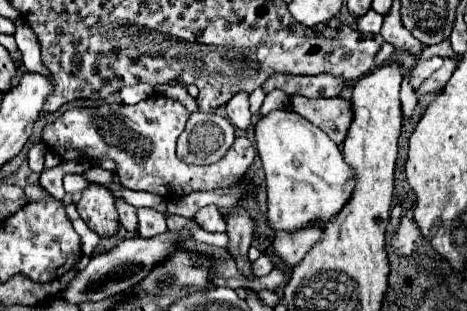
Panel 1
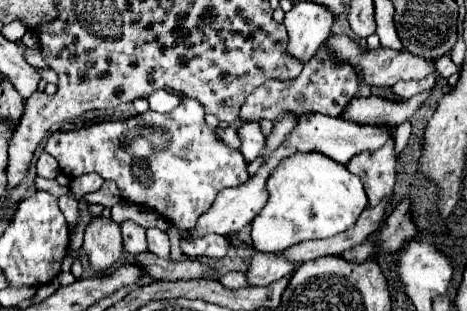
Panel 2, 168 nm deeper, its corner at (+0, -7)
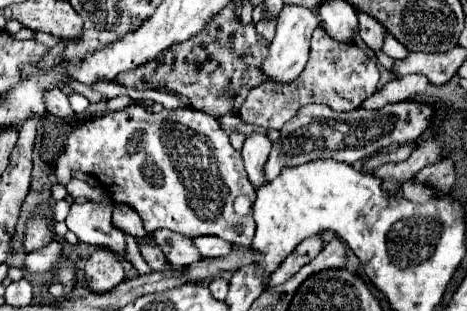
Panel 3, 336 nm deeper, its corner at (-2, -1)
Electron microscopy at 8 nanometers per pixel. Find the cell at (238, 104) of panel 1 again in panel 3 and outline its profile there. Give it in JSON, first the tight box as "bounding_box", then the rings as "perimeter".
{"bounding_box":[242,134,272,190],"perimeter":[[[252,134],[246,138],[244,148],[242,148],[242,158],[244,158],[244,170],[248,174],[250,184],[258,190],[262,184],[266,184],[264,176],[264,164],[268,160],[272,142],[264,134]]]}

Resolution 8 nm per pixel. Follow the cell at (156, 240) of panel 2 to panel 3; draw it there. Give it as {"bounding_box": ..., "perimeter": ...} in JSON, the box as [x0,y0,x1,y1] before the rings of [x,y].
{"bounding_box":[152,230,204,266],"perimeter":[[[158,230],[156,234],[152,234],[158,242],[158,246],[162,248],[162,252],[166,254],[168,262],[174,266],[190,266],[194,262],[200,262],[204,256],[198,252],[198,248],[194,246],[194,242],[182,234],[170,232],[170,230]]]}

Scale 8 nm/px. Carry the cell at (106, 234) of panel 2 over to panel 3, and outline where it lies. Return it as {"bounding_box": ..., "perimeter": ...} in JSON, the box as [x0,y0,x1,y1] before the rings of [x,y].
{"bounding_box":[86,248,124,294],"perimeter":[[[98,248],[86,262],[86,284],[92,292],[104,294],[124,282],[122,262],[112,250]]]}

